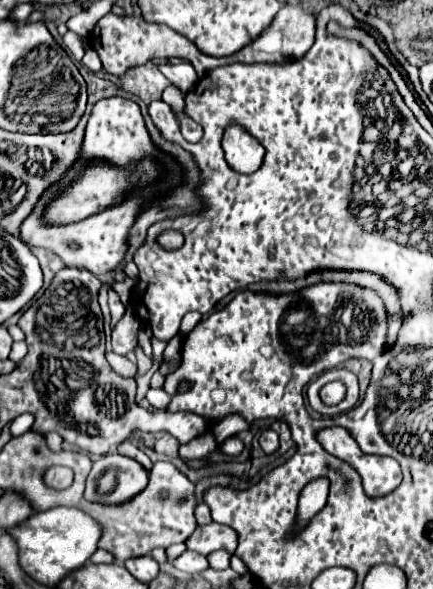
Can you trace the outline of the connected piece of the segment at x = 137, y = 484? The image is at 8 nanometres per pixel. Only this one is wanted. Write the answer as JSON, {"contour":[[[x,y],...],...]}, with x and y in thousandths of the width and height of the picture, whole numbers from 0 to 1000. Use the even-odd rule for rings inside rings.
{"contour":[[[247,769],[215,786],[215,796],[201,810],[196,847],[242,854],[242,857],[266,857],[270,851],[293,851],[298,844],[312,844],[326,830],[335,830],[339,813],[344,813],[339,796],[330,789],[321,789],[312,779],[298,779],[275,769]],[[238,796],[270,796],[266,827],[247,840],[224,837],[224,823],[219,823],[219,803],[229,810],[238,803]]]}

